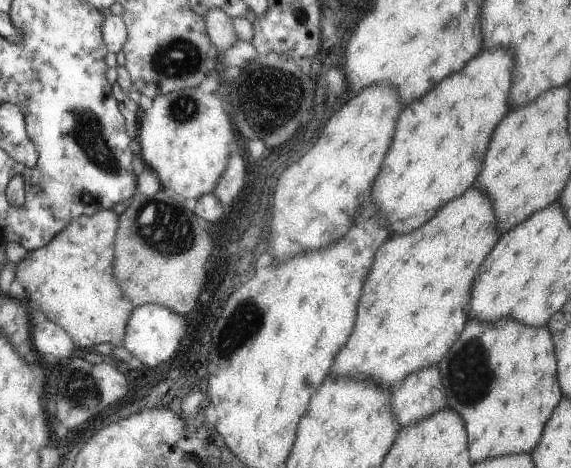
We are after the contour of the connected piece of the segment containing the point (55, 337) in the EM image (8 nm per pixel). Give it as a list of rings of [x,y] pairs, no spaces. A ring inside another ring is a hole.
[[[50,320],[36,324],[33,340],[41,354],[54,355],[56,359],[68,359],[77,346],[63,327]]]

